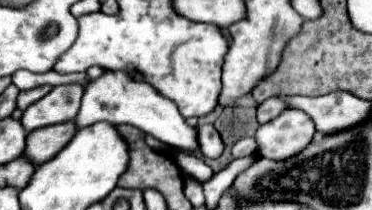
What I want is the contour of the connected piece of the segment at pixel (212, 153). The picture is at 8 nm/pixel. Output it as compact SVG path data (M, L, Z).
M212 124L198 128L198 142L200 142L200 152L208 158L220 158L220 154L224 152L224 142Z

